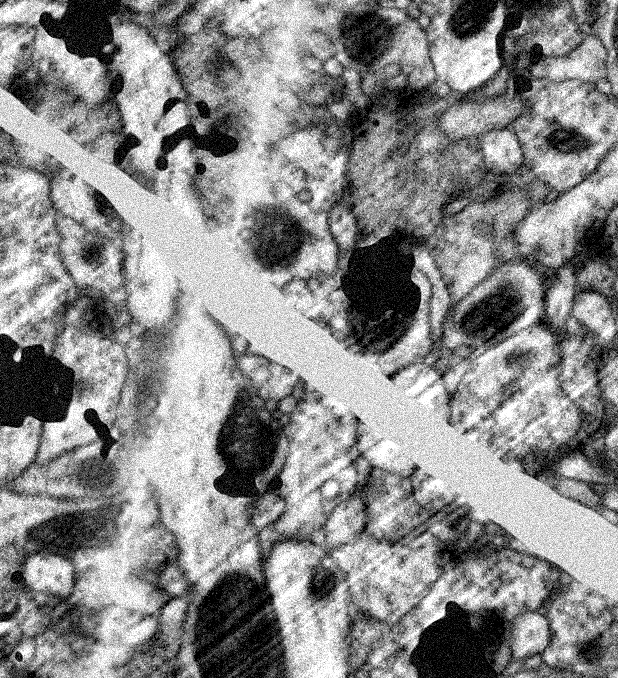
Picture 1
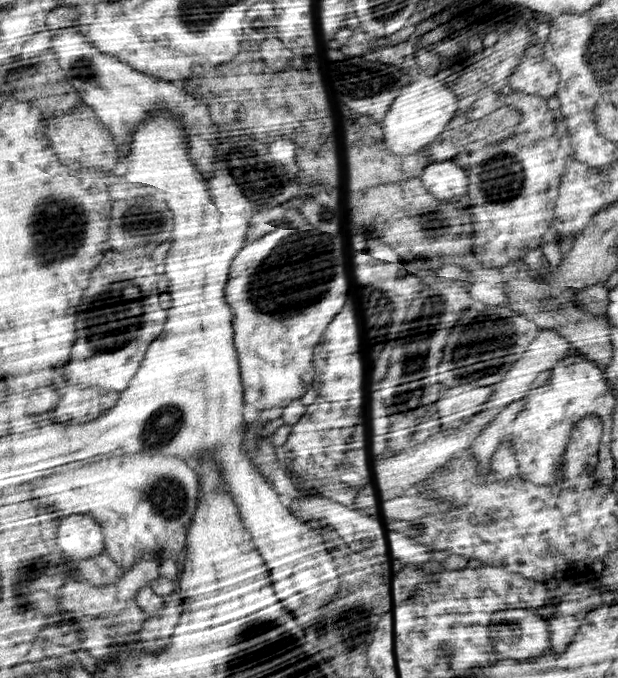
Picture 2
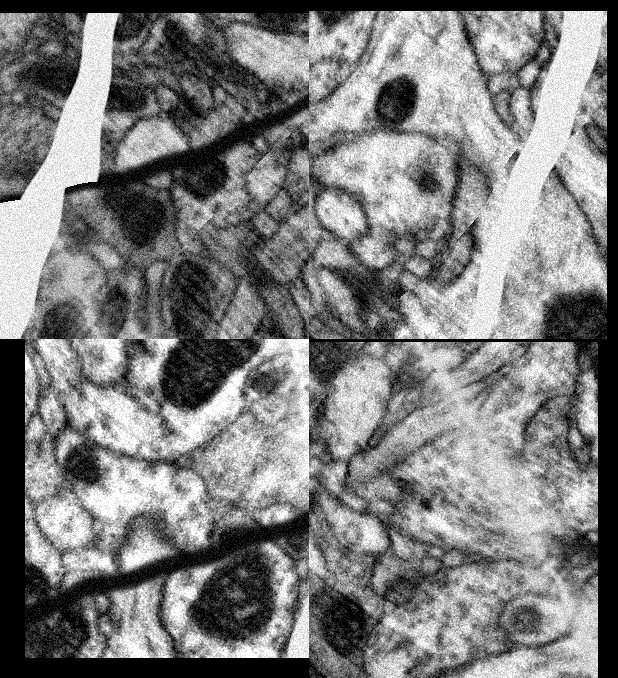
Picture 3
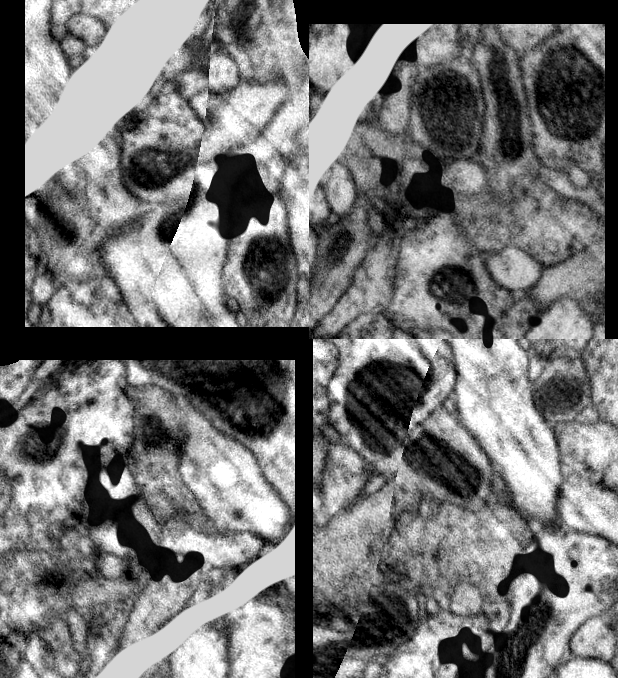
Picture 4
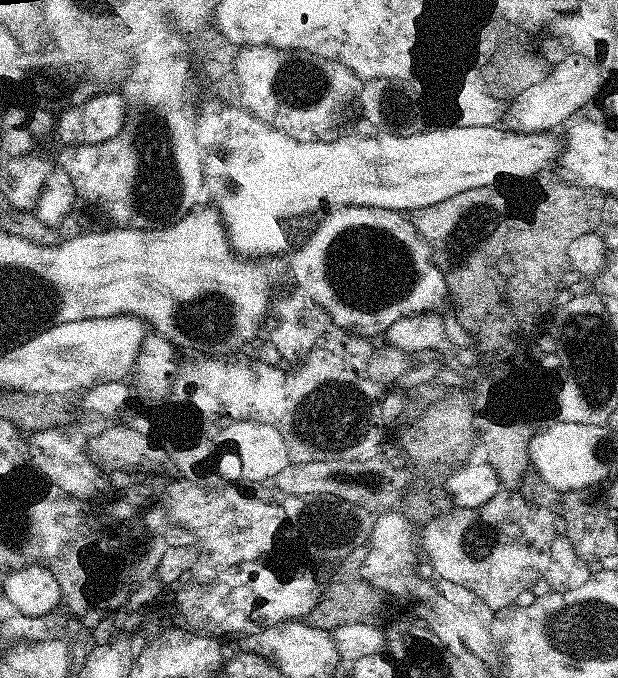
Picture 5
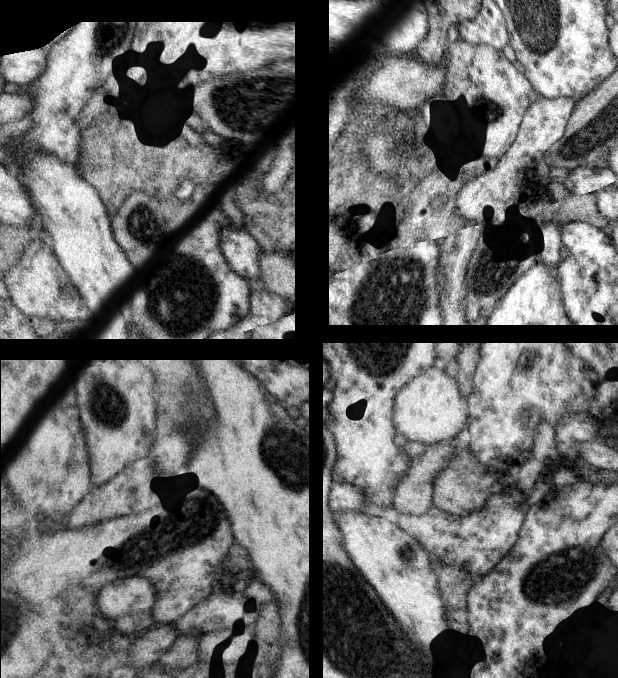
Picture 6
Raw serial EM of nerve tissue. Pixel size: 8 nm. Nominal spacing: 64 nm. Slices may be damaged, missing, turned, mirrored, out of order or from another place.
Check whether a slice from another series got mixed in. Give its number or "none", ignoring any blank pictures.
none

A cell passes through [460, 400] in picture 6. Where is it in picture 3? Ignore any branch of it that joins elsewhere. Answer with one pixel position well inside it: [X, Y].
[355, 401]

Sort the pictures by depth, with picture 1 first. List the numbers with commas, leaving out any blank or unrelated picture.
1, 6, 5, 4, 2, 3

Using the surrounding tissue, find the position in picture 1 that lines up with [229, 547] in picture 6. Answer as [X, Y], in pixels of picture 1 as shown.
[148, 533]

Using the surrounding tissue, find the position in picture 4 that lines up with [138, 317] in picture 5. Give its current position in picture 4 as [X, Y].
[277, 518]

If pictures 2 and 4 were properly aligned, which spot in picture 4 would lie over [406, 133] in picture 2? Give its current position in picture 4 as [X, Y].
[570, 316]

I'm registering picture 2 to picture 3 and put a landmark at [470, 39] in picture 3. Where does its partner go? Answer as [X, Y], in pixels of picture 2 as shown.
[240, 377]

